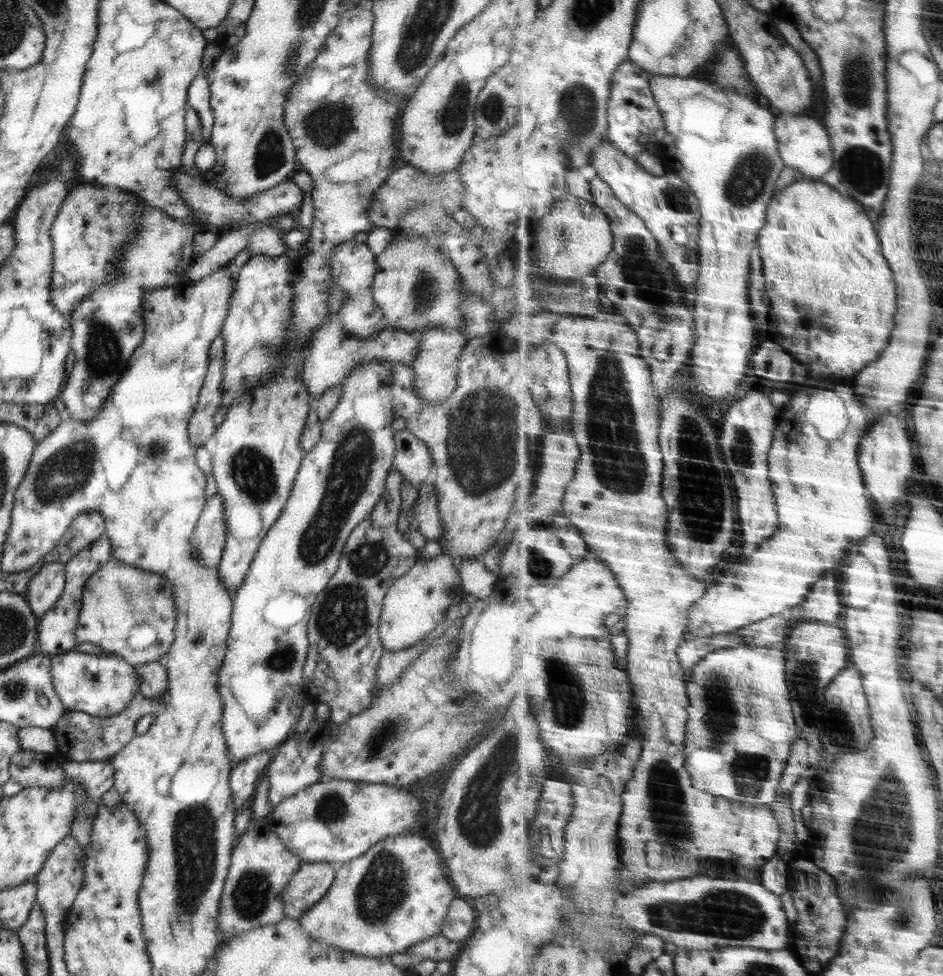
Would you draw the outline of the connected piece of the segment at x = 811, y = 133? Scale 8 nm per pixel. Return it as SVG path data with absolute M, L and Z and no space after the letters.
M778 112L775 129L779 136L784 162L790 168L801 172L805 178L821 179L835 168L834 142L827 126L820 120L808 115Z

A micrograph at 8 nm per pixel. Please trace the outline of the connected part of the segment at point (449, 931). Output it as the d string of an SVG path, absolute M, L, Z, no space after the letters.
M457 896L451 902L448 914L442 921L440 934L448 940L464 943L472 935L477 915L478 912L472 901Z

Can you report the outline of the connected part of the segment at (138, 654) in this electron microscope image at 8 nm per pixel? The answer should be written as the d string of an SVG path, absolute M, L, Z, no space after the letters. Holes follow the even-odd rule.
M111 559L88 578L83 590L78 627L75 631L77 644L92 643L132 666L156 662L165 656L175 639L176 627L175 598L166 578L136 570ZM140 624L150 624L156 634L156 640L144 650L134 650L130 648L128 638L132 628L138 628Z

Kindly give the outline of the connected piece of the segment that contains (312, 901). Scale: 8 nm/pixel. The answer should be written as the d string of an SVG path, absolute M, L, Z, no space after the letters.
M303 862L281 896L285 916L299 919L306 909L315 905L330 888L336 871L337 865L333 863Z

